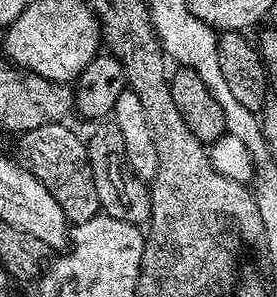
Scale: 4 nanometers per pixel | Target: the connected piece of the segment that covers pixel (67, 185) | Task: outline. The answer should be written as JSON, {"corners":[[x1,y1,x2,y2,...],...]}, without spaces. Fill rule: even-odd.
{"corners":[[65,122,53,123,52,125,40,125,40,129,23,131,17,136,18,155,16,162,60,205,64,213,67,224,77,225,88,221,92,216,99,214,98,194,96,185,92,181,92,169,90,168,90,158,86,152,86,143,73,131,72,128,66,127]]}

